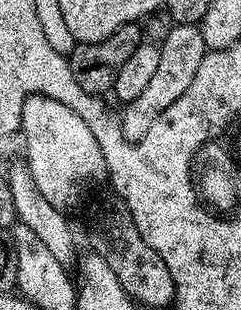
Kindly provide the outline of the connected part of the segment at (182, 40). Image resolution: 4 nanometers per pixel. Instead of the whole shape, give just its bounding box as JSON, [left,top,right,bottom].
[122,24,208,143]

